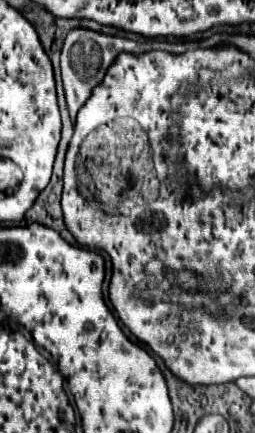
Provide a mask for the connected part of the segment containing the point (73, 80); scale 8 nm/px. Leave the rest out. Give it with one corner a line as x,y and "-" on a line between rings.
84,27
70,29
70,33
66,35
64,45
62,45
60,67
62,67
64,93
66,93
66,103
68,103
68,111
70,111
72,121
76,119
76,113
82,107
82,103
88,99
92,87
96,87
102,81
100,77
104,77
108,65
116,59
118,53
124,53
130,47
134,47
134,39
126,39
126,37
106,37
106,39
92,41
90,39
90,31
86,31

